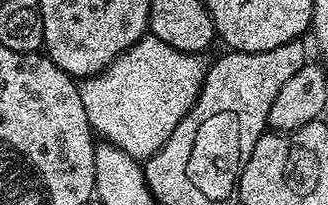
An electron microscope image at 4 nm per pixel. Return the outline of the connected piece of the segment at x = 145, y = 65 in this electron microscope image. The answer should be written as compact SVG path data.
M152 34L143 35L140 41L136 41L120 57L113 59L104 70L78 83L80 101L84 101L84 113L88 113L91 131L99 140L111 147L118 147L133 159L149 159L165 145L168 137L172 137L176 125L180 125L180 121L198 99L202 82L206 79L207 64L202 63L202 59L201 54L190 55L187 51L172 49L172 45L164 45L164 41Z

